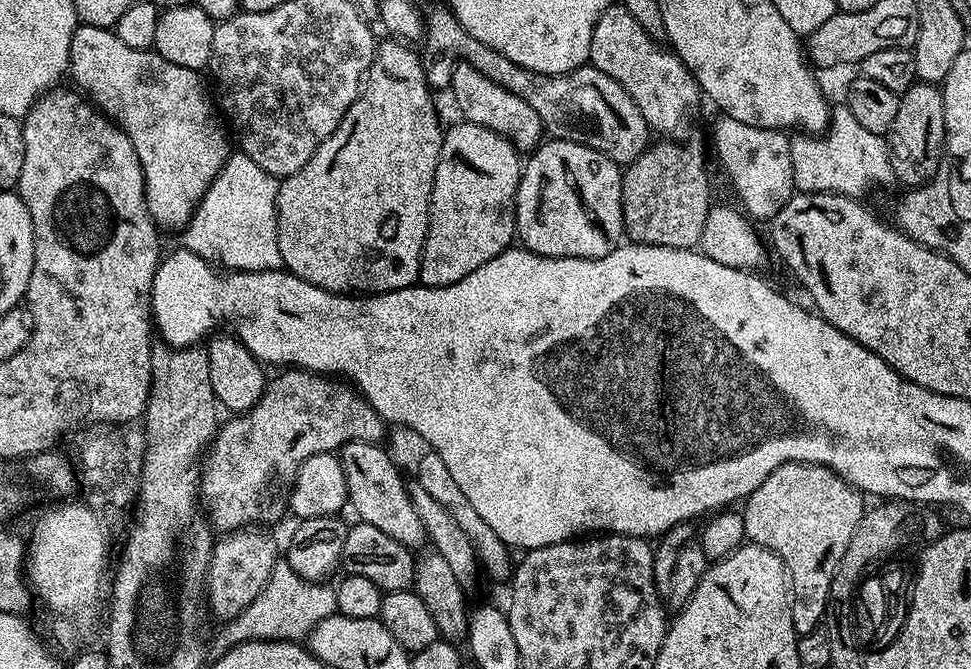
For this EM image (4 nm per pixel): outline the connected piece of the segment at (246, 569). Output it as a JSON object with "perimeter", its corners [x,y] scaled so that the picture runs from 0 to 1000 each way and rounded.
{"perimeter":[[[267,788],[249,789],[238,798],[231,798],[218,815],[218,833],[214,842],[212,862],[212,909],[223,921],[227,930],[241,925],[253,912],[262,894],[274,876],[279,854],[286,839],[284,813],[276,792]]]}

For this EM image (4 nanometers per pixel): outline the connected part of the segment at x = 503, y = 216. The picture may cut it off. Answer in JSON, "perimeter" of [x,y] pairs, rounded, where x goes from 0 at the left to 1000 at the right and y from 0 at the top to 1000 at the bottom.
{"perimeter":[[[481,182],[473,184],[468,187],[465,193],[462,190],[458,196],[455,224],[451,230],[451,254],[447,254],[447,278],[443,290],[443,314],[441,315],[441,348],[433,387],[432,423],[438,430],[454,430],[455,428],[463,428],[468,422],[476,422],[476,416],[480,416],[480,410],[488,410],[488,404],[492,404],[492,398],[501,398],[501,392],[505,392],[505,386],[513,386],[513,380],[517,380],[522,371],[528,369],[529,354],[531,353],[530,309],[531,286],[536,277],[538,256],[537,229],[531,226],[531,220],[525,211],[517,206],[517,200],[509,200],[509,194],[501,194],[501,188]]]}

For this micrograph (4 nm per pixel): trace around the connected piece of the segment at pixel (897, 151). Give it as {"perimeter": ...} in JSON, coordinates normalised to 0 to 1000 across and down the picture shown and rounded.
{"perimeter":[[[944,123],[930,138],[926,151],[920,188],[912,203],[919,230],[919,260],[924,271],[935,275],[931,278],[946,278],[962,266],[972,230],[972,141],[963,124]]]}

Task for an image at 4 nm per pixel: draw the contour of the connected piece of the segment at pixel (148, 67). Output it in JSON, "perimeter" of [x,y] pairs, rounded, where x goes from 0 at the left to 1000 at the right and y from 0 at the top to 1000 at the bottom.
{"perimeter":[[[83,34],[74,51],[72,87],[70,93],[72,97],[73,118],[78,118],[79,127],[77,126],[77,130],[81,133],[102,166],[106,167],[116,185],[122,187],[122,190],[138,212],[138,224],[142,230],[144,247],[148,250],[148,300],[152,305],[152,317],[157,323],[157,330],[166,342],[188,342],[194,330],[198,327],[198,321],[202,317],[203,305],[206,303],[207,296],[212,290],[212,284],[220,272],[220,266],[229,254],[229,248],[235,241],[237,232],[237,203],[233,196],[232,181],[229,178],[228,169],[220,154],[219,139],[217,136],[210,138],[210,126],[206,121],[207,109],[200,102],[179,99],[175,93],[171,93],[171,87],[167,87],[159,75],[150,72],[135,73],[134,69],[130,69],[129,63],[126,63],[124,55],[119,54],[116,43],[102,42],[101,39],[93,39],[88,34]]]}

